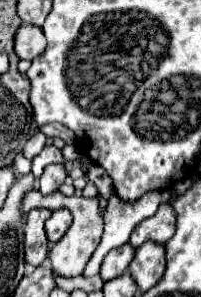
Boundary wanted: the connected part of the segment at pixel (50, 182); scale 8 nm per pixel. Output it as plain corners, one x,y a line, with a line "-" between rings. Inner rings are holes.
51,164
51,166
47,166
45,172
43,172
41,178
39,178
39,182
41,182
39,192
41,192
43,196
47,196
47,194
59,190
59,186
61,186
63,180
65,180
65,176
67,176
67,172
65,172
63,164

